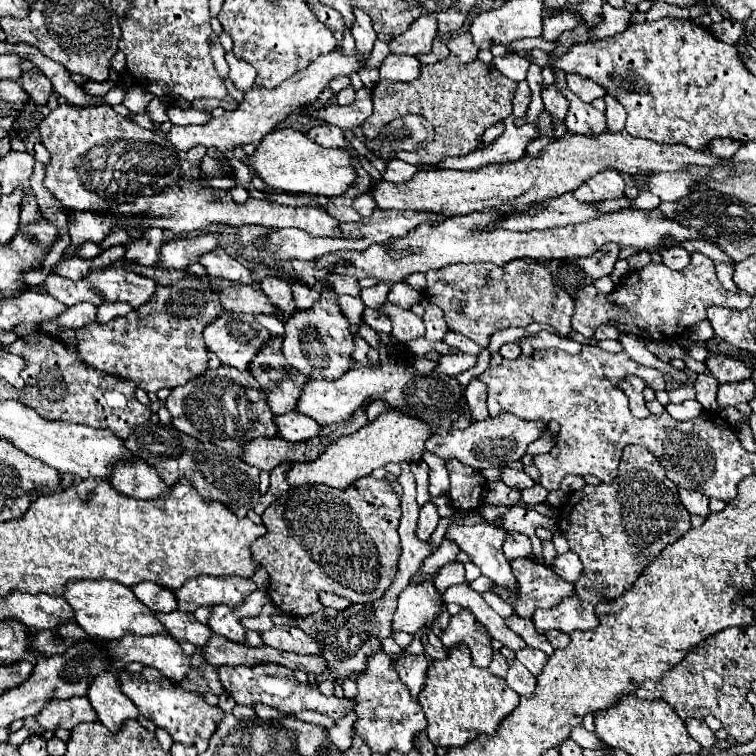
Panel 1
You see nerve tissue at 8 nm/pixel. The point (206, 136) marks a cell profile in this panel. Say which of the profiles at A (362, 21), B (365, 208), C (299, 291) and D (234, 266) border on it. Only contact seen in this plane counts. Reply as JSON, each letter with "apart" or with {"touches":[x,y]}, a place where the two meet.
{"A":{"touches":[361,51]},"B":"apart","C":"apart","D":"apart"}

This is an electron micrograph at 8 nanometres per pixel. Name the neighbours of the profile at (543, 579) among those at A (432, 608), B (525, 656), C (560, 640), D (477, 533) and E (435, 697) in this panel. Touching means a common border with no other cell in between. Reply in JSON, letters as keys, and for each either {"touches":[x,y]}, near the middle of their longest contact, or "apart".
{"A":"apart","B":"apart","C":"apart","D":{"touches":[515,580]},"E":"apart"}

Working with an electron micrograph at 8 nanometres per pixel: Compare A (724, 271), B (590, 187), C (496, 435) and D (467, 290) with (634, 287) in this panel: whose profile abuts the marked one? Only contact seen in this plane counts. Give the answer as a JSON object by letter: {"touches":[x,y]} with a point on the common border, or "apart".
{"A":{"touches":[721,282]},"B":"apart","C":"apart","D":{"touches":[573,311]}}

